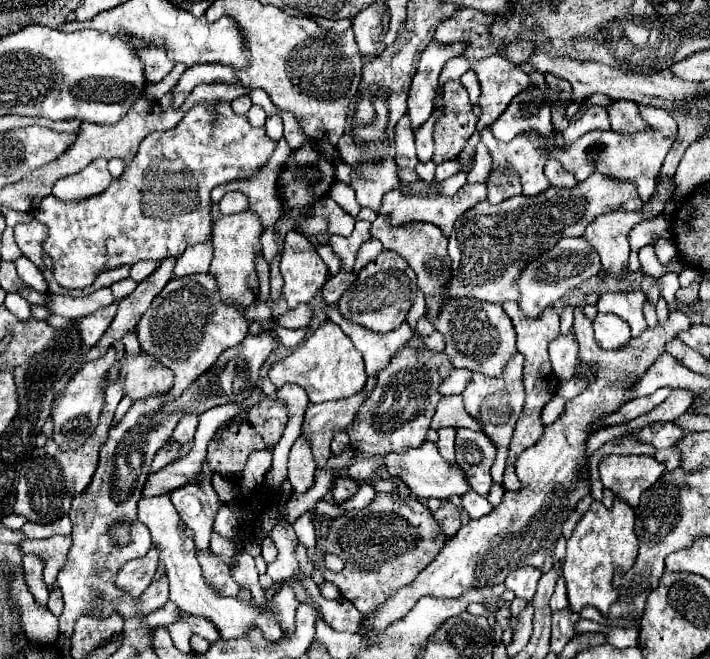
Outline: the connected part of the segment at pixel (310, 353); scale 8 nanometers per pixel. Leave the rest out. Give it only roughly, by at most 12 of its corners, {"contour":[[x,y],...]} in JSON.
{"contour":[[325,322],[269,380],[305,388],[311,402],[359,394],[363,356]]}

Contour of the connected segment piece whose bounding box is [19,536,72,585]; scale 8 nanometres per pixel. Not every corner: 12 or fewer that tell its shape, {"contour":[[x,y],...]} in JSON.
{"contour":[[69,536],[25,540],[21,554],[37,554],[47,585],[67,564]]}

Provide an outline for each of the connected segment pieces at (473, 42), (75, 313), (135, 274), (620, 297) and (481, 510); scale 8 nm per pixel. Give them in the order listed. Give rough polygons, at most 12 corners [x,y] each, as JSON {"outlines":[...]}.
{"outlines":[[[457,10],[439,24],[435,40],[469,42],[465,58],[487,58],[499,48],[491,26],[499,16]],[[111,288],[85,298],[51,296],[45,306],[51,314],[83,318],[113,304]],[[137,262],[131,267],[131,278],[143,282],[155,272],[159,262]],[[605,292],[599,312],[621,316],[631,326],[631,336],[647,328],[643,318],[645,294]],[[473,490],[461,496],[469,518],[481,518],[493,510],[487,498]]]}

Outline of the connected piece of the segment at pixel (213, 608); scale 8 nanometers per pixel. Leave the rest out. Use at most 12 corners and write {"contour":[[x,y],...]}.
{"contour":[[169,492],[139,500],[165,566],[171,600],[187,614],[241,638],[257,624],[283,638],[277,620],[255,604],[217,596],[201,574]]}

